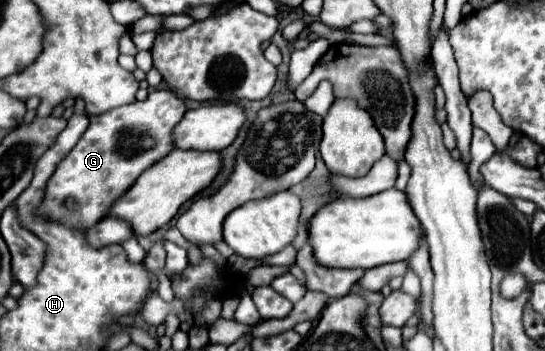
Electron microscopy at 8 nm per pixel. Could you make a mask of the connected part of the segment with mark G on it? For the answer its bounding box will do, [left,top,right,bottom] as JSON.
[38,89,186,229]

